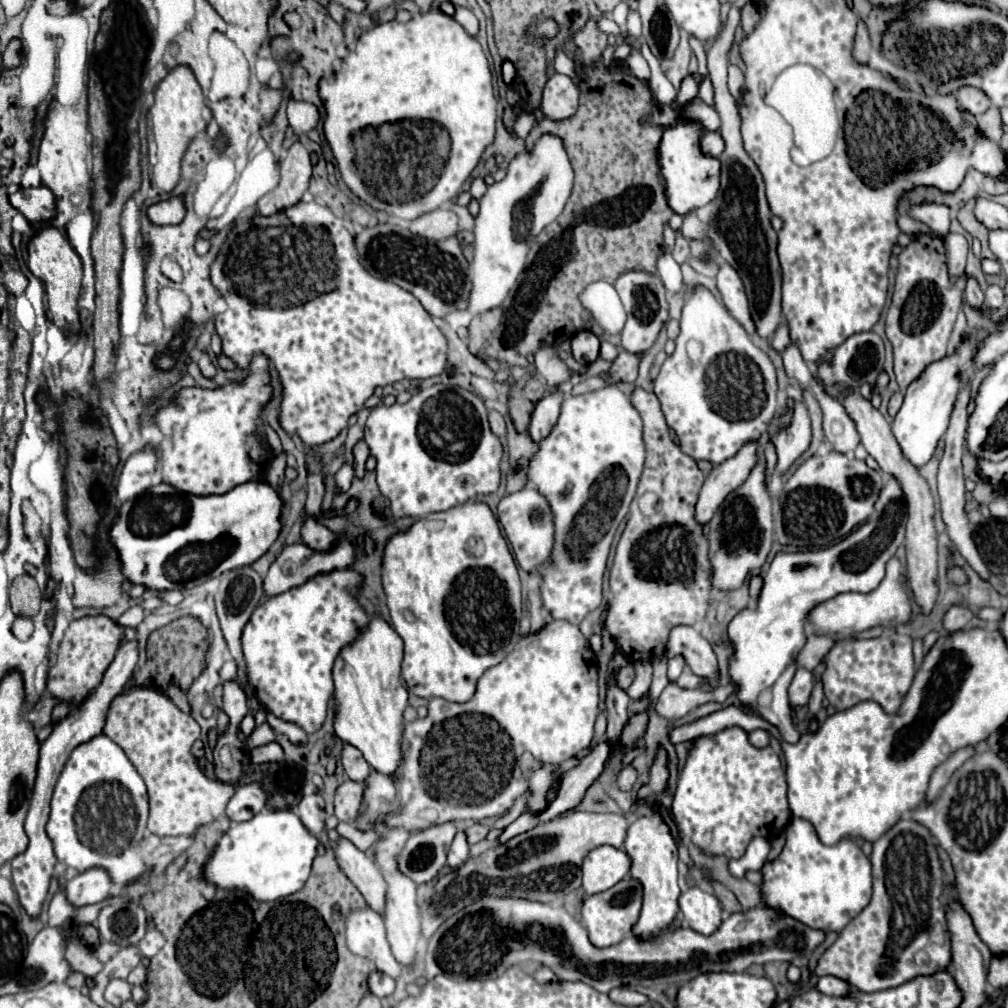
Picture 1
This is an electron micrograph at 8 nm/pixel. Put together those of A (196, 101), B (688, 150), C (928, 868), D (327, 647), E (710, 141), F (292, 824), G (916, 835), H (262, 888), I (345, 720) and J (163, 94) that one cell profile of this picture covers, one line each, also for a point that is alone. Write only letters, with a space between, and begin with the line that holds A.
A J
B
C G
D
E
F H
I

